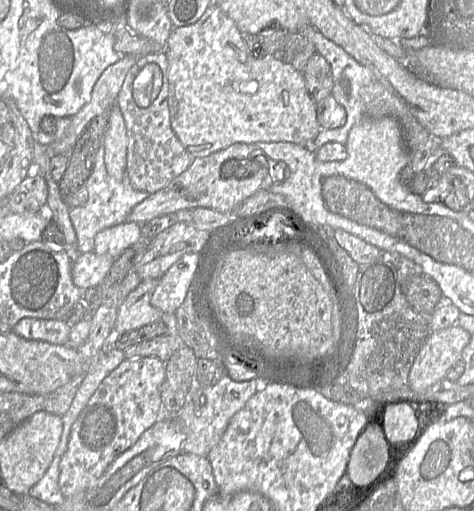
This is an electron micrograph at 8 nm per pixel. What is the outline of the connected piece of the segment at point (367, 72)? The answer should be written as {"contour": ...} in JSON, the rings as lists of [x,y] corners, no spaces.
{"contour":[[[312,25],[301,28],[299,33],[308,37],[308,39],[315,46],[315,52],[321,54],[331,65],[333,76],[333,88],[331,95],[340,105],[345,108],[346,111],[346,120],[341,126],[335,128],[323,128],[317,137],[310,143],[310,145],[305,146],[311,147],[316,152],[318,148],[328,142],[339,142],[342,144],[346,143],[350,130],[354,124],[364,115],[364,105],[361,97],[361,89],[376,80],[376,74],[371,68],[359,63],[340,45],[326,38]]]}

